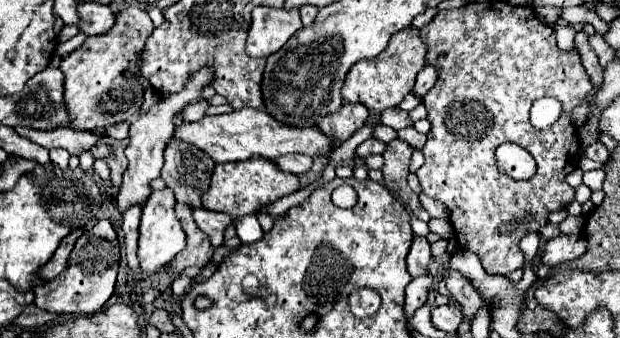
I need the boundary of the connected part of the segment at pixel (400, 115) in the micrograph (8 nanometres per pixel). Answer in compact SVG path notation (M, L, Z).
M387 109L381 113L381 123L387 125L387 127L393 127L393 129L403 129L403 127L411 127L413 121L409 119L409 115L401 109Z

